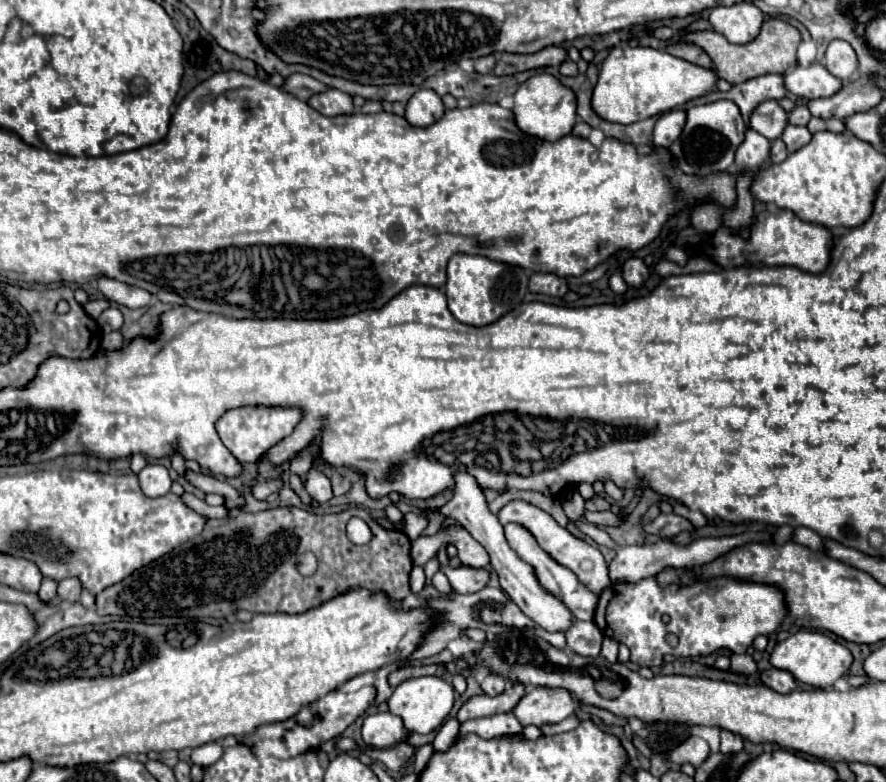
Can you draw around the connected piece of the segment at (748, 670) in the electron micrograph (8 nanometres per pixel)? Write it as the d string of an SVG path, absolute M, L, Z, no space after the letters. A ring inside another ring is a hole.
M733 654L731 670L737 674L753 674L753 672L757 672L757 664L751 654Z

